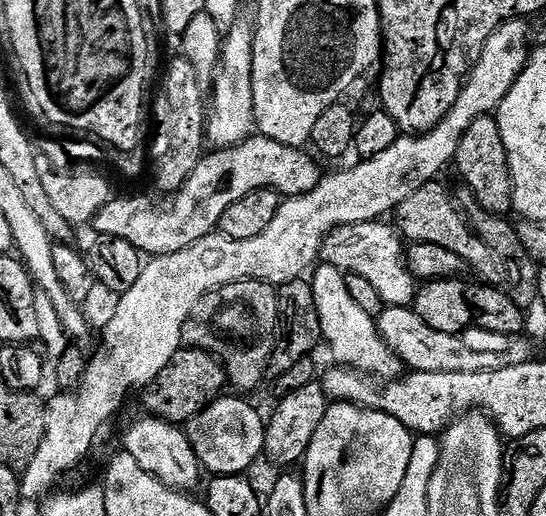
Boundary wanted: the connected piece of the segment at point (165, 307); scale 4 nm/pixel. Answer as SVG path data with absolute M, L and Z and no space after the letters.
M520 17L508 19L490 33L454 107L436 128L424 134L401 134L383 153L337 175L325 174L320 184L306 195L285 198L274 221L258 237L250 237L250 241L234 241L213 233L178 253L149 258L138 281L117 298L120 300L116 312L104 327L104 348L89 358L80 386L75 391L56 393L52 400L47 400L46 433L42 445L38 445L38 453L34 453L20 475L21 496L25 500L43 500L67 471L74 470L87 457L88 450L96 443L96 434L115 417L124 398L135 387L147 388L170 365L170 357L180 351L184 342L182 329L186 317L190 317L194 305L198 305L207 291L241 283L243 279L259 279L273 285L299 279L320 259L324 238L334 228L383 220L410 193L418 193L422 185L433 182L439 176L436 174L455 160L462 133L480 115L492 115L524 72L530 54L530 27L528 31L524 23L527 22Z

